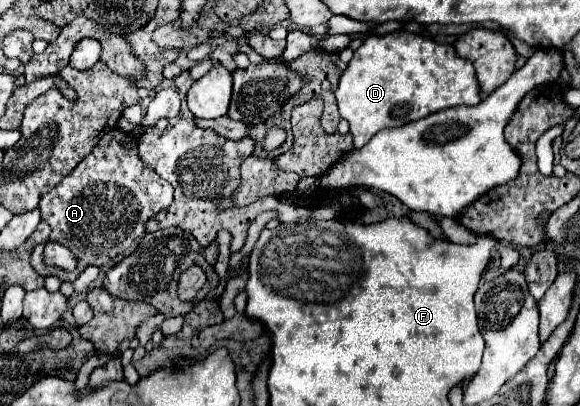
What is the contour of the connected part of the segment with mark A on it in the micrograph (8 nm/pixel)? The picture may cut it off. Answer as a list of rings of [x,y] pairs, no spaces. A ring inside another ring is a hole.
[[[111,129],[51,193],[41,197],[41,217],[51,225],[49,241],[69,247],[79,259],[79,267],[73,273],[45,267],[43,245],[37,245],[31,251],[31,267],[41,277],[55,275],[59,277],[59,281],[73,283],[85,271],[85,267],[103,267],[107,261],[125,253],[129,245],[145,233],[145,223],[151,215],[171,205],[173,187],[157,173],[139,163],[137,149],[129,151],[121,145],[127,141],[129,139],[125,133],[121,133],[119,129]],[[115,201],[119,205],[115,205]]]

